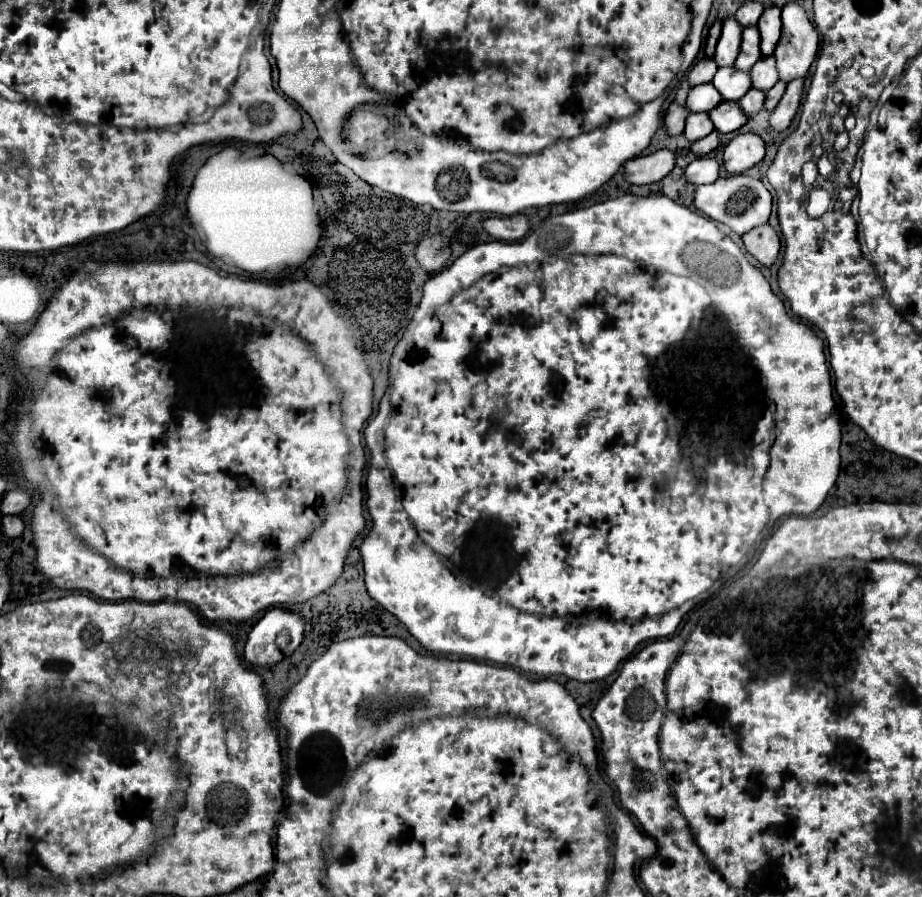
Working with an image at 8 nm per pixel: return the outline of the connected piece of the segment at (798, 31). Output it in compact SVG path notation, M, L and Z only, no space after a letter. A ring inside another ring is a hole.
M798 2L782 6L782 38L776 44L776 68L780 80L802 78L812 66L818 52L820 36L806 10Z

